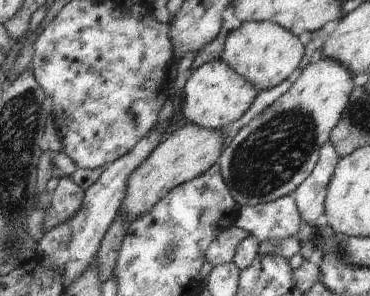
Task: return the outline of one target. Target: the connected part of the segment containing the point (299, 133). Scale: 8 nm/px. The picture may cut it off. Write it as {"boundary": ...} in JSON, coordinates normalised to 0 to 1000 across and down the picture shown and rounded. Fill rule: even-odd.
{"boundary":[[[868,199],[851,216],[832,216],[805,270],[741,351],[711,365],[643,453],[603,500],[586,554],[622,655],[651,703],[719,689],[795,649],[822,615],[854,561],[865,503],[886,480],[895,439],[924,399],[935,372],[957,277],[943,236],[914,206]]]}

